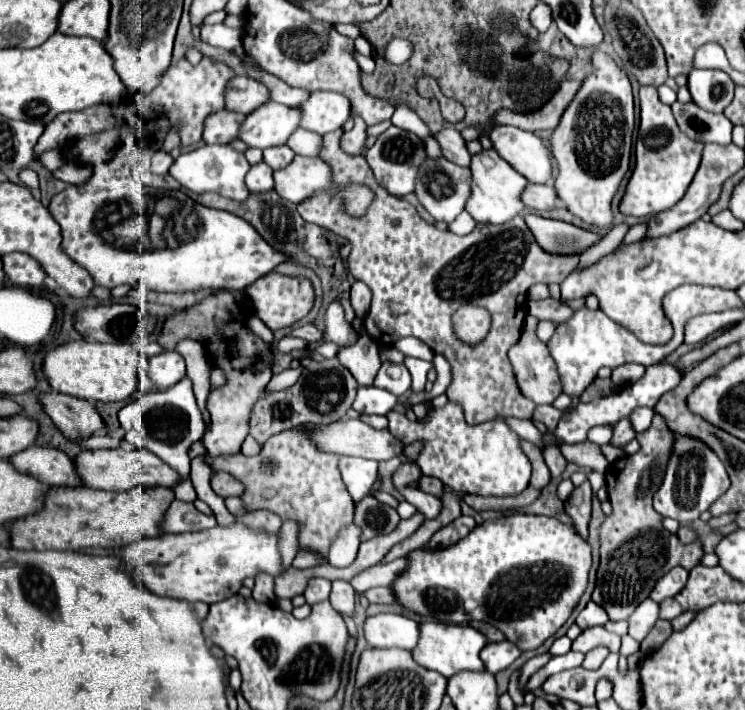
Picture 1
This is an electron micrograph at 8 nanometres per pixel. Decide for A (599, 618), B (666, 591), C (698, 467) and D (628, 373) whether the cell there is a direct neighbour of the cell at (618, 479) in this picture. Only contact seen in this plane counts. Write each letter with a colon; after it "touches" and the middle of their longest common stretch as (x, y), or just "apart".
A: touches (601, 607)
B: touches (666, 573)
C: touches (662, 478)
D: apart

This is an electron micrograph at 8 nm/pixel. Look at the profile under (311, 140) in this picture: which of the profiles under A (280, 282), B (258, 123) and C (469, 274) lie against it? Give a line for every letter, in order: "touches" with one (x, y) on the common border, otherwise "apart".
A: apart
B: touches (291, 134)
C: touches (322, 146)

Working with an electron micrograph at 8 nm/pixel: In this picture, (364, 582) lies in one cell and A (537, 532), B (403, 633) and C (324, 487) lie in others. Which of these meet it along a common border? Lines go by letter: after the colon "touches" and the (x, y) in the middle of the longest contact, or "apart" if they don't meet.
A: touches (400, 571)
B: apart
C: apart

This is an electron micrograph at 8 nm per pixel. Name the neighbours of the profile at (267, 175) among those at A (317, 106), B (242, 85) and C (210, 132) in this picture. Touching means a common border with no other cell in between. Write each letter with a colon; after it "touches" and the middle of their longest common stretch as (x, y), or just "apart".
A: apart
B: apart
C: apart

